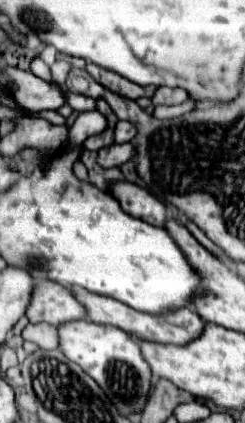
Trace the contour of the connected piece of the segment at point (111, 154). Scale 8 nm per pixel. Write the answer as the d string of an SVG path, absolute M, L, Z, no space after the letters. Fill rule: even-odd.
M114 143L114 145L106 147L106 149L100 149L96 161L98 161L100 167L118 167L118 165L130 161L132 157L134 157L134 153L132 153L130 143L122 143L122 145Z

